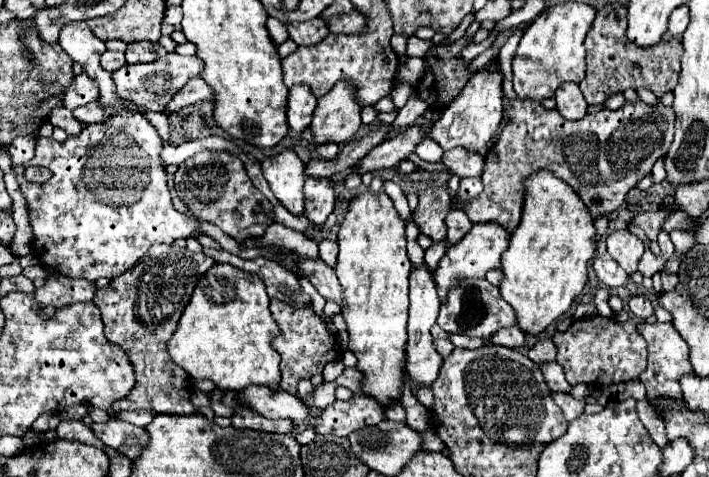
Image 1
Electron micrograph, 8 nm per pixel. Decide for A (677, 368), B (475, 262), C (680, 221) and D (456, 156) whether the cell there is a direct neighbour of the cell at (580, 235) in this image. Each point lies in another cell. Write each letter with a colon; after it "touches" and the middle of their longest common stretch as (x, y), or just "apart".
A: apart
B: touches (504, 251)
C: apart
D: apart

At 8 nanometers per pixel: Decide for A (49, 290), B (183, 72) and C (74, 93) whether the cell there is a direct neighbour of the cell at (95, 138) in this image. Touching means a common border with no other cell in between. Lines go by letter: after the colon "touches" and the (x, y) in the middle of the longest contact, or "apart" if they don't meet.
A: touches (72, 277)
B: touches (117, 93)
C: touches (95, 83)

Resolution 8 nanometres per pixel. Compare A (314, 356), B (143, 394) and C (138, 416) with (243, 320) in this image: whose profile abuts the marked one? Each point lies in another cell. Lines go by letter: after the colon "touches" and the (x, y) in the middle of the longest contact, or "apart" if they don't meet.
A: touches (273, 340)
B: touches (176, 325)
C: apart

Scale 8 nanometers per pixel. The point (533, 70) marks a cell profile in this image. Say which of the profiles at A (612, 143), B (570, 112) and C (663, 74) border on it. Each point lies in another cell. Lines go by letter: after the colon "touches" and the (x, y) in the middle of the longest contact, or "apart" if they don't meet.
A: touches (529, 98)
B: touches (565, 82)
C: touches (584, 49)

